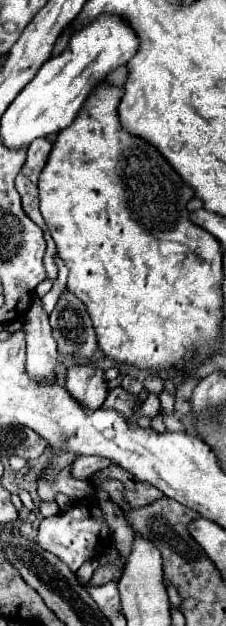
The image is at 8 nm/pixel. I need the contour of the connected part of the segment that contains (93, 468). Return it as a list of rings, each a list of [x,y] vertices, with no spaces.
[[[80,456],[72,464],[71,475],[78,480],[87,479],[88,475],[93,475],[111,465],[111,461],[100,456]]]

